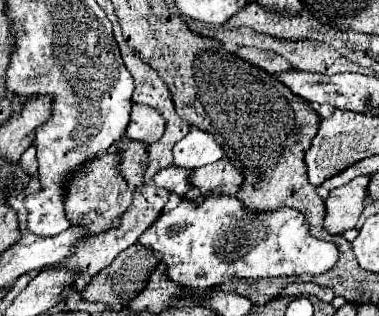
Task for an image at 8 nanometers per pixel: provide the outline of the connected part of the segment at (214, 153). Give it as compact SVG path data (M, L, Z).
M190 128L190 132L174 146L174 166L196 170L200 166L212 164L224 156L222 148L216 140L198 128Z

